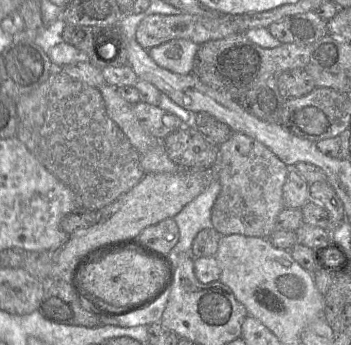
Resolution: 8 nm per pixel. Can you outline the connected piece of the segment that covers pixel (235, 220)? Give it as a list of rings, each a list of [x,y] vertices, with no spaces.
[[[232,132],[230,137],[219,145],[217,163],[211,169],[215,171],[215,177],[221,184],[221,191],[212,207],[211,226],[221,236],[239,234],[268,238],[276,229],[277,217],[284,208],[282,190],[289,167],[259,141],[245,134]]]

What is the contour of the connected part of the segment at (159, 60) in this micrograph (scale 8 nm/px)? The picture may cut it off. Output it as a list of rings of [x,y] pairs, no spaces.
[[[173,39],[146,50],[160,67],[185,75],[192,73],[198,48],[199,44],[190,40]]]

